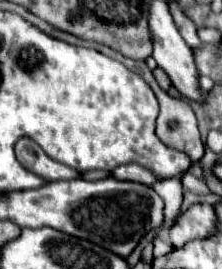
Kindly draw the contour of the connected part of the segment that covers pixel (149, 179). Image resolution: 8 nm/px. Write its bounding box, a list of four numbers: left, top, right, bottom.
[112,162,160,186]

